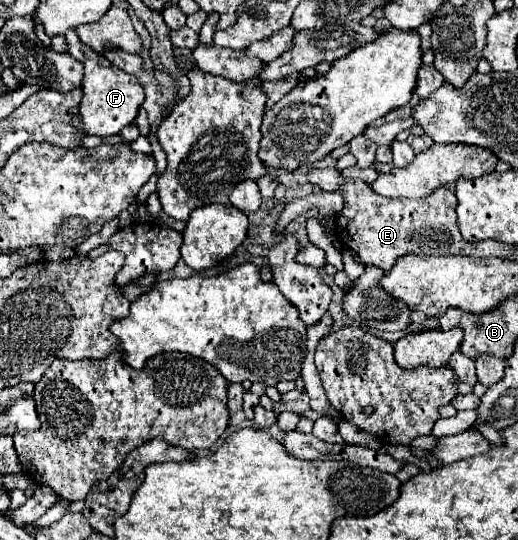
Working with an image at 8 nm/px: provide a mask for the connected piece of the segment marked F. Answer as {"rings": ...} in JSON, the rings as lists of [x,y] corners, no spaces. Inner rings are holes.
{"rings":[[[67,30],[65,38],[67,38],[69,54],[85,66],[85,76],[83,76],[83,86],[81,86],[83,98],[79,102],[77,112],[73,114],[73,126],[87,136],[109,138],[109,136],[119,134],[127,124],[135,120],[145,100],[141,82],[133,78],[131,74],[125,74],[121,68],[113,66],[111,62],[107,62],[105,58],[97,58],[97,54],[93,54],[93,50],[89,50],[89,46],[85,46],[77,38],[75,30]]]}

